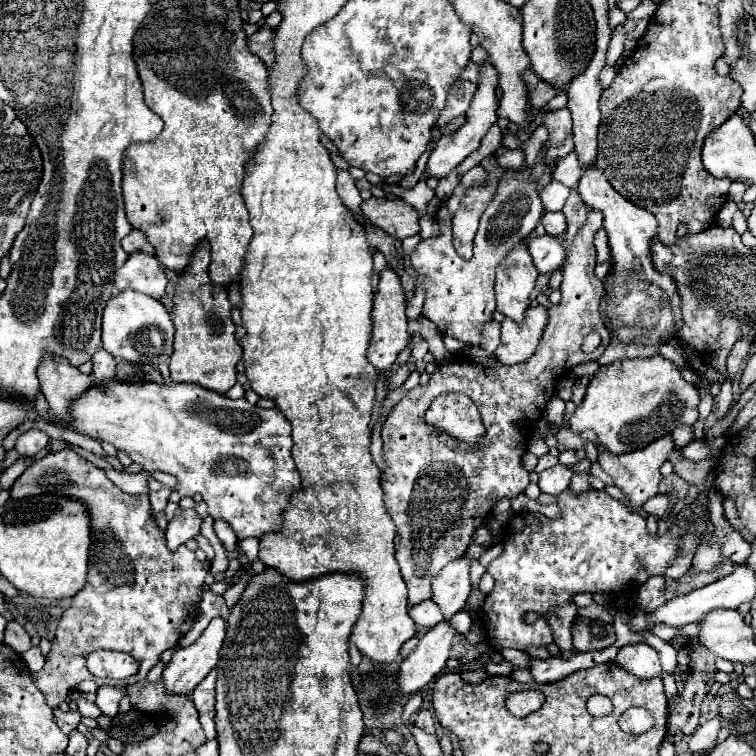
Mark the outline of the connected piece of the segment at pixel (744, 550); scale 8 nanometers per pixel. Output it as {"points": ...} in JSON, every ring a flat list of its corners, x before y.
{"points":[[714,489,710,491,710,521,716,527,716,541,722,549,722,555,732,559,734,563,744,565,752,553,750,543,744,541,744,537,730,525,730,521,724,515,722,501]]}

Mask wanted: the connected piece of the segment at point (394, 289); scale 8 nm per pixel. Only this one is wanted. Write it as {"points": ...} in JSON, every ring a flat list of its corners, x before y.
{"points":[[386,267,386,269,380,273,380,281,378,281,376,295,374,295,374,309,372,309,374,327,372,327,372,343,370,343,370,347,368,347,368,363,370,363,374,369,378,369,378,371,388,371,388,369,394,365,398,353,400,353,400,351,408,345,408,341,410,341,404,309,406,309,406,297,404,297,400,279,398,279,398,275,396,275,390,267]]}

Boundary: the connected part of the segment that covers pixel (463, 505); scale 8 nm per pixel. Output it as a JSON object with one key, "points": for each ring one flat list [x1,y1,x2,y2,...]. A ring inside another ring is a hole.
{"points":[[590,211,586,223,580,227,576,233,572,245,568,247,568,259,564,263,564,277,560,285,562,301,558,305,552,305,548,309,548,325,544,327,540,345,536,347,534,355,518,365,502,365,496,363,494,367,484,367,478,365,470,359,462,357,448,357,448,361,440,361,436,371,430,375,428,387,416,387,408,391,408,395,402,397,402,401,390,411,384,427,382,427,382,457,386,461,386,469,380,473,380,485,384,491,384,503,386,511,394,519,398,527,396,535,396,561,402,571,402,579,408,587,408,601,410,605,416,605,420,601,430,599,430,583,432,579,440,573,440,569,458,559,466,547,472,541,472,535,476,531,476,521,484,521,484,509,488,507,488,513,492,511,494,503,500,501,502,497,516,497,524,491,524,487,530,483,526,469,522,467,522,455,526,453,526,445,530,439,528,433,537,420,544,415,544,407,548,399,556,393,558,381,566,377,576,365,584,361,596,361,604,349,610,343,610,333,604,325,604,319,600,315,600,301,606,295,604,285,600,279,594,275,594,265,596,265,596,249,594,249,594,235,602,227,602,213,600,211],[590,331,598,331,602,337,602,343,592,351,584,353,580,349,584,337],[442,393,464,393,468,395,474,405,480,411,482,425,486,429,484,439,480,445,470,447,464,441,458,441,450,437,444,431,434,429,432,425,424,423,424,411,430,407,432,399,436,399]]}

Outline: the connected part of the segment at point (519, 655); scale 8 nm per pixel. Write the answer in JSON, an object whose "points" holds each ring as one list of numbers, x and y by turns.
{"points":[[502,649,500,655,504,659,508,659,514,667,526,667,526,669,530,669,530,661,528,661,528,655,524,651,518,651,518,649]]}

